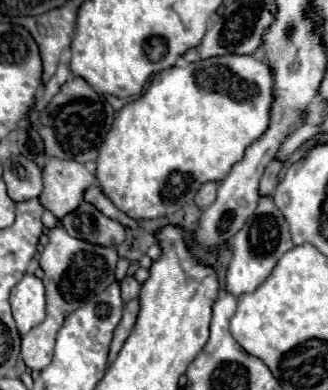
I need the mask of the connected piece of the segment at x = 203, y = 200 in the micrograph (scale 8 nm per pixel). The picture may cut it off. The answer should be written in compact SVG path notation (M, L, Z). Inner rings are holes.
M207 182L207 184L203 184L203 186L197 190L195 198L193 198L195 206L197 206L197 208L201 208L201 210L203 210L203 208L207 208L207 206L211 206L211 202L215 200L217 188L219 188L219 184L215 184L215 182Z

